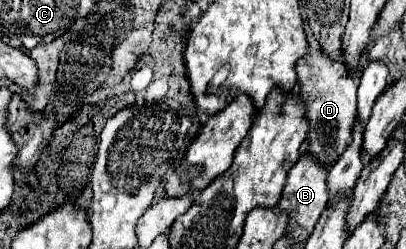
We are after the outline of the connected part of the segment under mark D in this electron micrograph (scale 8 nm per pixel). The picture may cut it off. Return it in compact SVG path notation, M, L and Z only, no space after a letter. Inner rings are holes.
M321 48L307 52L303 58L299 58L297 76L301 80L299 92L307 106L307 120L309 120L307 152L325 166L333 166L351 140L351 128L355 124L357 84L353 82L347 68L341 62L331 60L331 56Z

